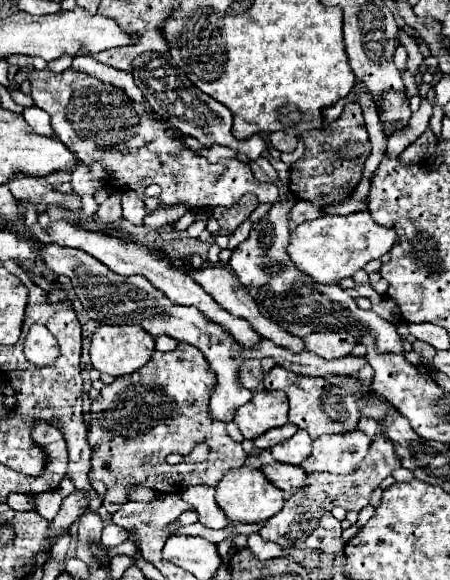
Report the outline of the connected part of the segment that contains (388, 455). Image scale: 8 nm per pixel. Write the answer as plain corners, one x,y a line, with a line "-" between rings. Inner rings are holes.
379,432
375,436
375,444
371,444
371,452
367,454
367,458
363,458
363,462
351,474
345,474
345,476
319,474
319,472
307,474
307,480
305,480
303,488
285,502
285,506
279,514
275,514
271,520
267,520
263,524
259,534
261,534
263,540
275,542
283,548
299,548
299,546
303,546
307,536
311,536
313,530
319,526
319,520
321,520
323,512
331,512
335,506
341,506
345,510
361,512
369,504
373,490
387,476
391,476
391,472
397,470
397,468
401,468
401,458
393,450
391,440
385,434

